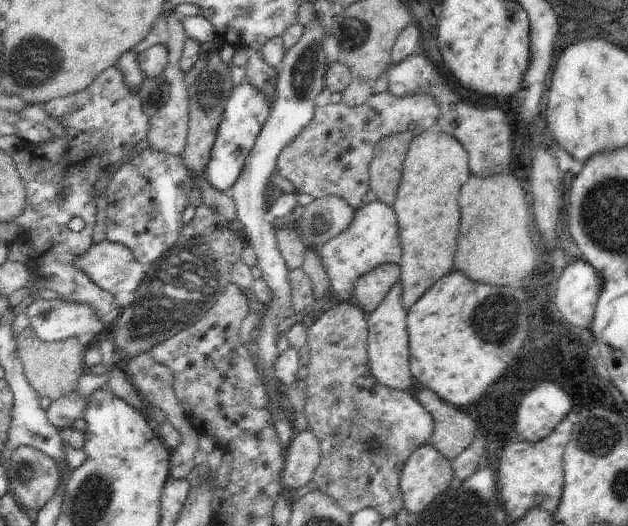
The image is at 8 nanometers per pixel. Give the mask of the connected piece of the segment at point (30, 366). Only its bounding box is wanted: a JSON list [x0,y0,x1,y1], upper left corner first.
[16,325,89,400]

